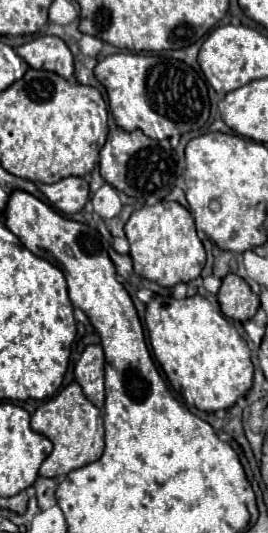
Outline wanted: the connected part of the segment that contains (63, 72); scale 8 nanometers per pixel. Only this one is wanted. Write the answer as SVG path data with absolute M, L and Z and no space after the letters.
M42 35L36 37L16 49L16 53L32 67L32 69L46 69L58 73L64 79L74 77L74 59L70 49L60 37Z

